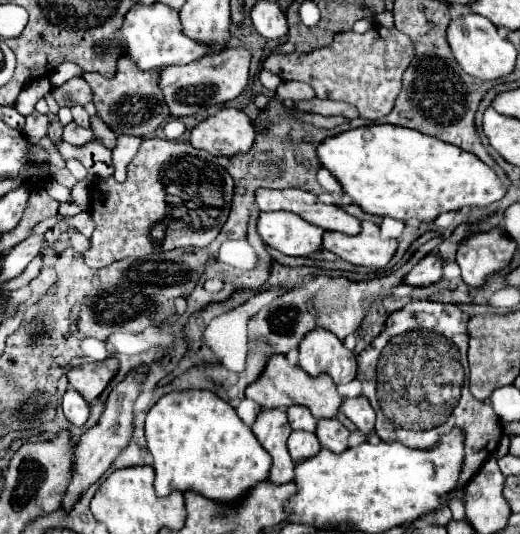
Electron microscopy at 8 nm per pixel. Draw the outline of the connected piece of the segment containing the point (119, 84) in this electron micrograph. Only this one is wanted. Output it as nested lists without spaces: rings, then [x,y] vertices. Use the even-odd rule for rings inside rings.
[[[126,55],[118,59],[118,73],[114,79],[106,79],[98,73],[84,73],[84,81],[92,88],[94,105],[98,109],[98,117],[116,133],[116,135],[132,135],[132,105],[134,105],[134,135],[136,137],[150,137],[158,127],[168,123],[170,111],[160,91],[160,71],[150,69],[142,71],[134,65],[134,61]],[[128,97],[128,103],[124,98]]]

